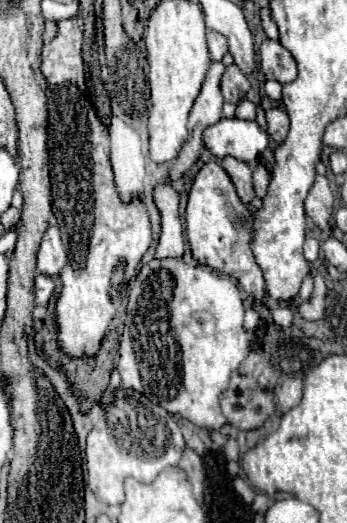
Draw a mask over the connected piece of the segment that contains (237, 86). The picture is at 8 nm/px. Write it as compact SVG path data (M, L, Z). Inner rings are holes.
M236 64L226 66L224 78L222 78L222 94L224 94L224 100L238 104L246 96L248 90L250 90L248 76Z

